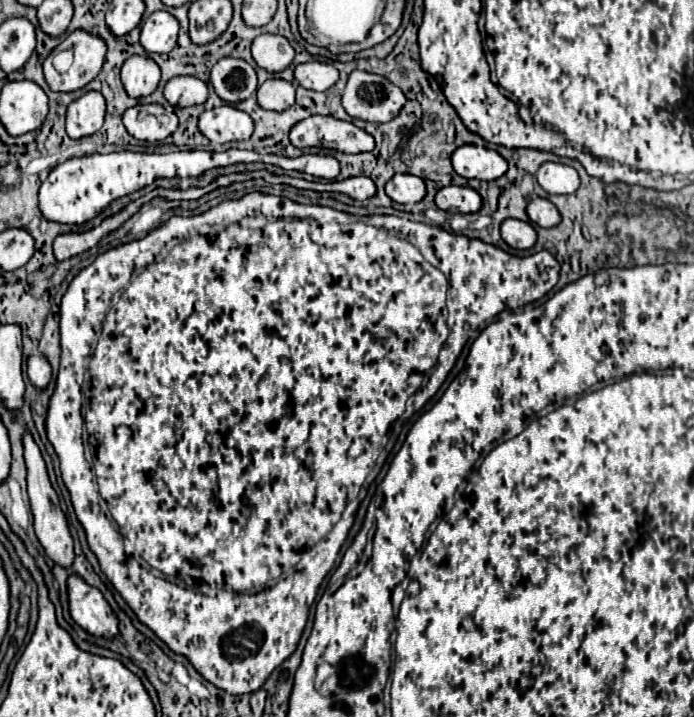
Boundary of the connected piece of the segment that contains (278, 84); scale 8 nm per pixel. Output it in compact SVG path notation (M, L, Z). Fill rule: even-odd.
M271 78L259 86L257 100L259 100L259 106L265 110L283 112L283 110L291 108L295 102L295 86L287 80Z

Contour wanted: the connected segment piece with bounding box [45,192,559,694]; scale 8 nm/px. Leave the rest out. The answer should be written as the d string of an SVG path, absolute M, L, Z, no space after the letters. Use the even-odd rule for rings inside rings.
M259 192L247 194L241 200L221 202L199 216L173 216L143 240L117 246L97 256L93 264L73 278L60 303L60 366L45 426L61 460L63 482L71 494L77 520L87 534L87 544L91 552L95 552L103 574L135 616L175 654L185 656L207 682L229 694L259 690L271 672L295 652L319 584L333 568L354 524L355 514L367 495L368 485L363 486L363 482L369 472L373 472L377 456L389 440L391 426L397 418L403 418L407 398L429 400L435 396L453 368L451 364L477 328L507 308L521 308L539 300L557 280L559 262L545 250L517 258L493 244L469 240L463 234L453 234L437 226L397 216L355 218L327 206L303 206ZM419 246L429 246L439 266L425 262ZM83 424L87 426L89 448L95 456L93 464L83 454ZM99 498L107 502L111 520L101 510Z

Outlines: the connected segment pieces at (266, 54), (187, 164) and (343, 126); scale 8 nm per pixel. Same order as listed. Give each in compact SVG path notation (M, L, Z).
M261 34L253 40L251 54L253 54L253 60L257 62L259 68L275 74L275 72L283 72L285 68L291 66L295 50L291 48L287 38L283 38L283 36Z
M125 150L125 152L113 152L113 154L91 154L91 156L71 158L51 170L51 174L41 184L41 190L39 190L39 208L45 220L81 226L87 220L101 214L113 200L127 196L135 190L141 190L159 178L175 178L175 176L199 178L203 172L211 168L225 168L239 162L273 164L283 170L297 170L325 180L335 180L341 172L339 162L335 158L319 156L319 154L303 154L299 158L285 158L277 154L257 154L249 150L227 150L227 152L213 152L213 154L205 150L171 152L171 154L141 154L141 152Z
M311 116L301 120L291 130L291 144L295 148L327 148L345 154L371 152L373 136L357 128L353 122L343 122L333 116Z

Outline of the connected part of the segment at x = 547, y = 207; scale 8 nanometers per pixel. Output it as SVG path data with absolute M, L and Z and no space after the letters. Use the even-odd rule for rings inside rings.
M535 198L529 202L527 206L527 214L529 214L529 220L541 228L553 228L561 222L561 214L559 210L555 208L555 204L551 204L549 200L545 198Z

